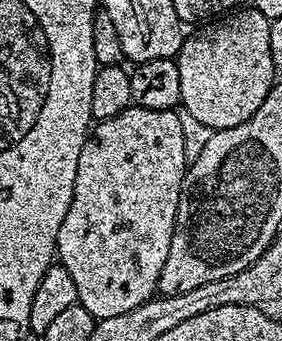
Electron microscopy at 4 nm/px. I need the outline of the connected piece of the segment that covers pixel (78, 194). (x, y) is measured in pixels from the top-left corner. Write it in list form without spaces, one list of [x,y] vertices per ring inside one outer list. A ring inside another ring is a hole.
[[[131,105],[127,110],[118,112],[118,116],[110,116],[91,127],[88,137],[84,139],[82,156],[78,156],[78,176],[74,176],[72,203],[70,208],[66,208],[66,220],[62,220],[62,228],[58,228],[56,258],[59,265],[64,266],[74,279],[74,288],[78,288],[79,305],[87,308],[93,318],[99,320],[106,316],[119,316],[121,312],[130,312],[130,308],[138,308],[138,304],[147,302],[157,293],[156,285],[160,279],[162,264],[166,264],[166,252],[170,252],[170,236],[174,232],[174,220],[178,216],[178,196],[184,183],[185,169],[182,125],[176,110],[151,110]]]

